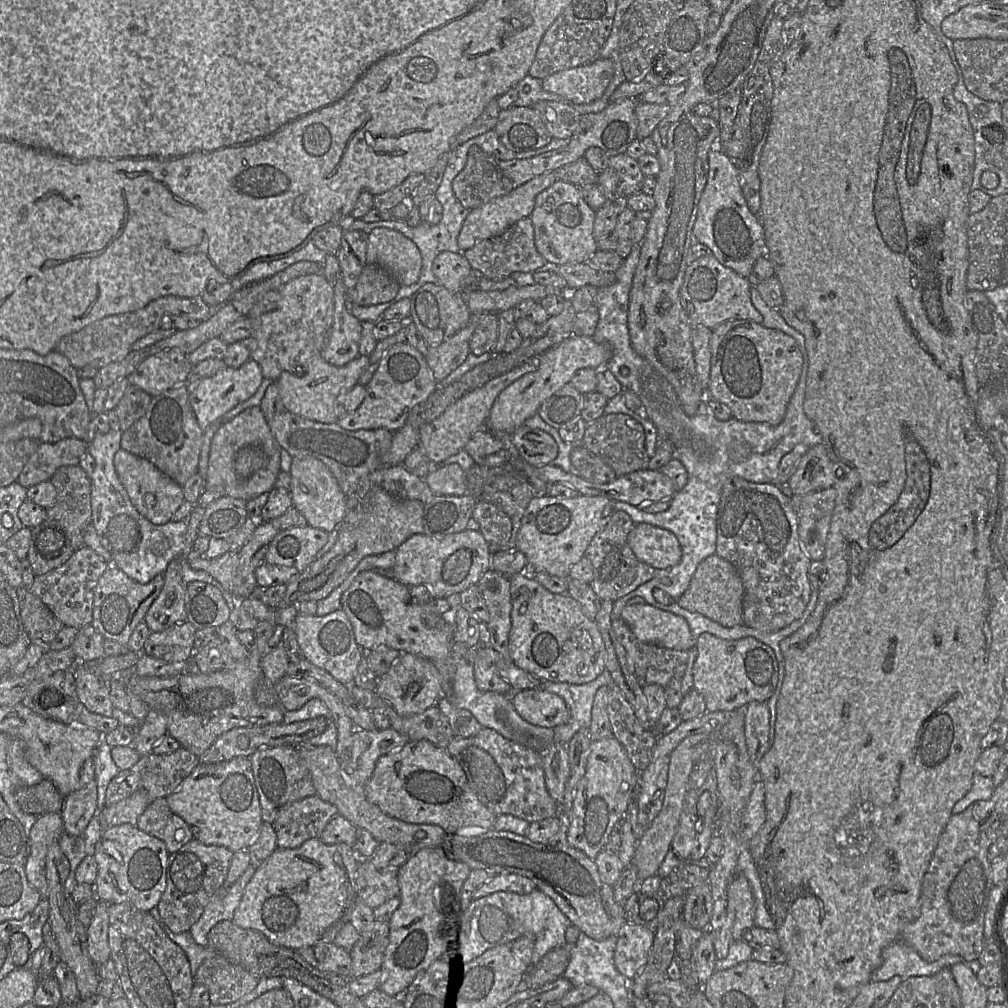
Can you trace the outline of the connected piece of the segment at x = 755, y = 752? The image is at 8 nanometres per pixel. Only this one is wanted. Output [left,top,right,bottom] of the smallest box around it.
[744,702,770,765]

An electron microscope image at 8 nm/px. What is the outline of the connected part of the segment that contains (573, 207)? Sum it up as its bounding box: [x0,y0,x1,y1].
[529,180,598,265]

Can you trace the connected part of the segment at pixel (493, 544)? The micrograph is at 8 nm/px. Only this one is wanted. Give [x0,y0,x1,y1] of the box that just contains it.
[472,500,513,554]

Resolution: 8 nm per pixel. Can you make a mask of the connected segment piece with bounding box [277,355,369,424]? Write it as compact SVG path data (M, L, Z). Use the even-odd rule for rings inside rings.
M358 355L355 359L337 367L326 362L321 356L309 361L306 372L298 376L290 371L283 371L277 380L281 400L289 412L321 423L336 423L336 406L340 395L345 394L358 380L369 364L369 357Z

